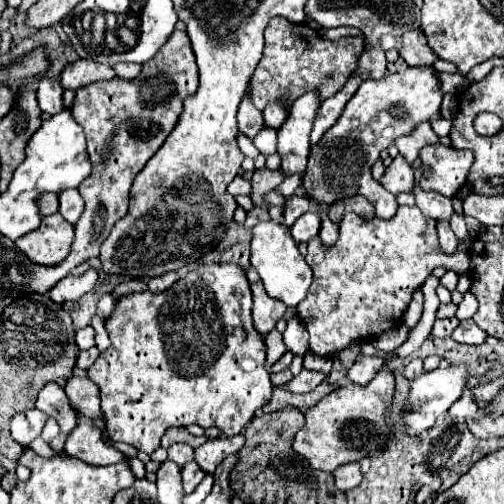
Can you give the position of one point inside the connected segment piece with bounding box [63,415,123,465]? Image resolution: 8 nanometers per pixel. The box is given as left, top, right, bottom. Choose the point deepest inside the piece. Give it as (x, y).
(84, 442)

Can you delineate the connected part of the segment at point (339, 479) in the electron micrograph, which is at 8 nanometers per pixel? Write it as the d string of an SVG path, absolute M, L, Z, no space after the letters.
M345 463L341 467L337 467L337 471L333 471L333 479L335 479L335 487L339 491L349 491L353 487L357 487L363 479L359 463Z

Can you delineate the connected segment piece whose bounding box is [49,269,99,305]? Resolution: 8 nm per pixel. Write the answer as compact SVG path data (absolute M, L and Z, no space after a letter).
M89 269L79 277L67 275L49 291L49 299L53 299L59 305L65 301L77 301L81 295L93 289L93 285L97 283L97 277L99 277L97 269Z

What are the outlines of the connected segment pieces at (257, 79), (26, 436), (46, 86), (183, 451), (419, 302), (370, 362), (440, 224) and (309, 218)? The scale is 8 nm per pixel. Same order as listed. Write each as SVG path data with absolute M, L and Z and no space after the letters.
M277 17L265 29L265 51L261 57L261 67L255 69L251 79L251 99L261 111L267 103L277 99L285 101L285 105L291 107L291 103L299 95L317 87L321 91L321 97L327 99L335 95L345 85L345 79L355 71L361 51L361 37L341 37L339 41L327 41L317 31L305 25L295 25L287 19Z
M39 409L21 411L11 419L11 435L17 443L27 447L33 439L37 439L41 435L45 421L47 421L47 415Z
M41 79L39 81L37 103L39 103L41 111L45 111L49 115L61 113L65 109L63 101L61 101L61 95L63 95L63 89L61 89L59 81L49 81L49 79Z
M173 443L167 451L169 451L169 459L175 461L179 467L185 465L187 461L193 461L193 447L189 447L187 443Z
M419 287L419 291L413 293L413 299L411 299L411 303L409 303L407 311L405 311L403 323L405 323L407 327L415 327L417 321L421 319L421 315L423 315L423 291L421 291L421 287Z
M359 357L353 363L353 367L347 371L347 377L355 385L367 385L377 375L381 365L383 361L379 357Z
M439 219L437 221L437 235L439 235L439 243L443 253L453 253L457 249L457 237L449 227L447 219Z
M307 211L305 215L301 215L301 219L297 219L291 227L291 235L297 243L303 243L303 241L309 241L313 239L321 229L321 219L317 213L311 213Z

